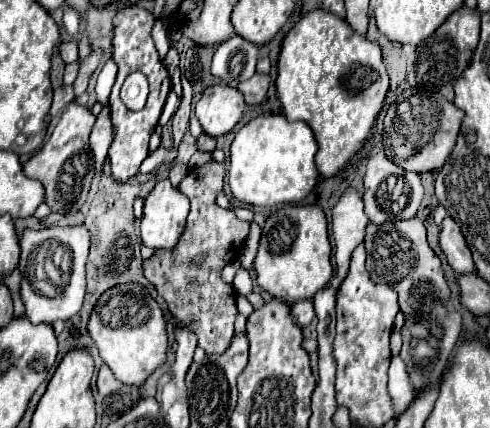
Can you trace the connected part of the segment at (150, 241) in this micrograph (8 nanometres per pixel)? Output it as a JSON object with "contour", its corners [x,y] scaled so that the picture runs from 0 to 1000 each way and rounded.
{"contour":[[[343,418],[322,423],[294,465],[290,568],[310,582],[351,582],[376,540],[384,488],[384,460],[376,451],[351,437]]]}

